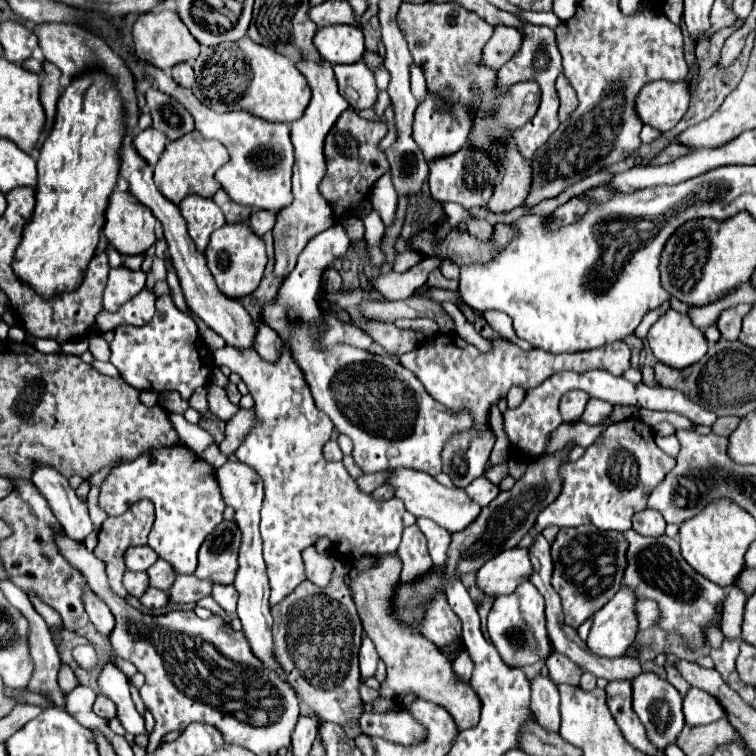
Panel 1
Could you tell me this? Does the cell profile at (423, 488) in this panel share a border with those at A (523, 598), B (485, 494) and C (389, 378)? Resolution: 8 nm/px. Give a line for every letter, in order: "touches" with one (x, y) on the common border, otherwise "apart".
A: apart
B: touches (471, 499)
C: touches (410, 469)

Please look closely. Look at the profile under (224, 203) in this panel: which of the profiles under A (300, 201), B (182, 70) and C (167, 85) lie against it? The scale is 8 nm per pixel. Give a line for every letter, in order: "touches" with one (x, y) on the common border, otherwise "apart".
A: apart
B: apart
C: touches (235, 201)

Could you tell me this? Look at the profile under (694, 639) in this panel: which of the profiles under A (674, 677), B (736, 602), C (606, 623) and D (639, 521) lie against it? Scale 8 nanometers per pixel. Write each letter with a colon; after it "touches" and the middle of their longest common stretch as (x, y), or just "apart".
A: apart
B: touches (723, 603)
C: touches (632, 589)
D: touches (646, 535)

